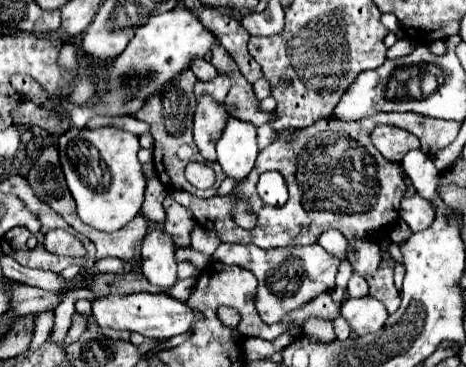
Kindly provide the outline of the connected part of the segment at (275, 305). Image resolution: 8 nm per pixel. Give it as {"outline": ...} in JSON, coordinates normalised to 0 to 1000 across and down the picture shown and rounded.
{"outline":[[[476,662],[455,706],[481,717],[481,722],[515,722],[532,738],[541,738],[554,760],[554,809],[549,809],[549,842],[571,886],[601,880],[609,858],[618,858],[631,842],[644,842],[657,820],[670,809],[712,793],[721,782],[717,755],[725,738],[725,706],[708,700],[687,668],[665,668],[652,678],[558,678],[549,668],[494,668]]]}

